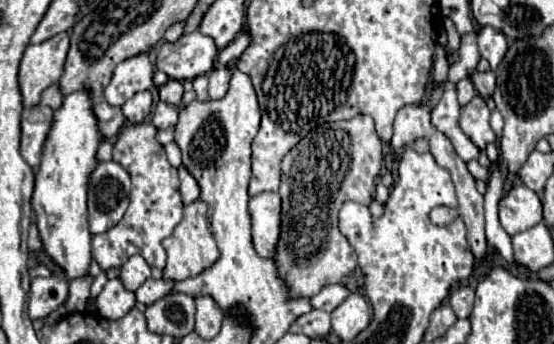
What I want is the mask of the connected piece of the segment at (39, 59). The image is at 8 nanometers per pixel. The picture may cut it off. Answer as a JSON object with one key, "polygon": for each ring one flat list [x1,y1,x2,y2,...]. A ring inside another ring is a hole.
{"polygon":[[60,32,42,44,28,44,20,62,18,82,24,106,36,106,40,94,60,80,68,54,68,34]]}

